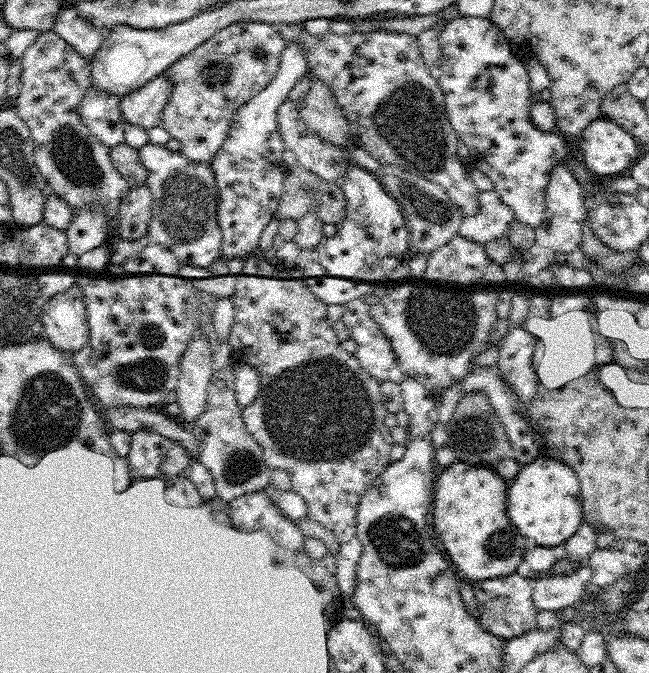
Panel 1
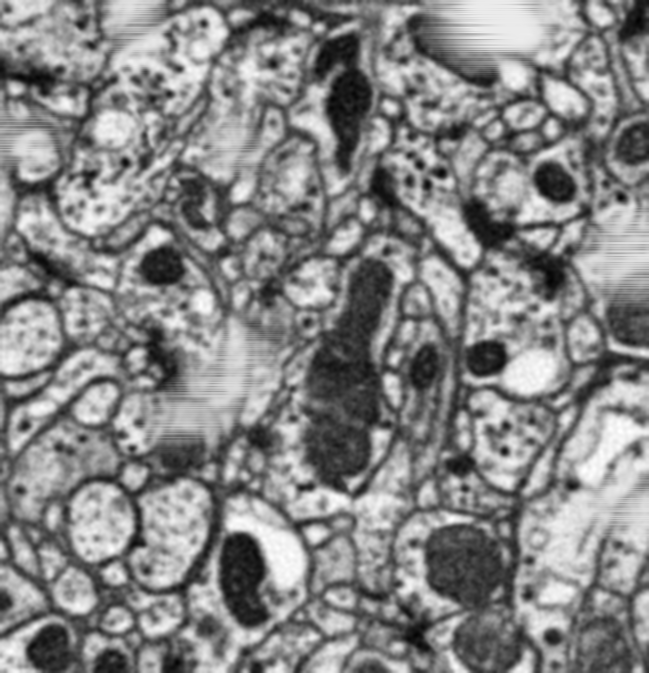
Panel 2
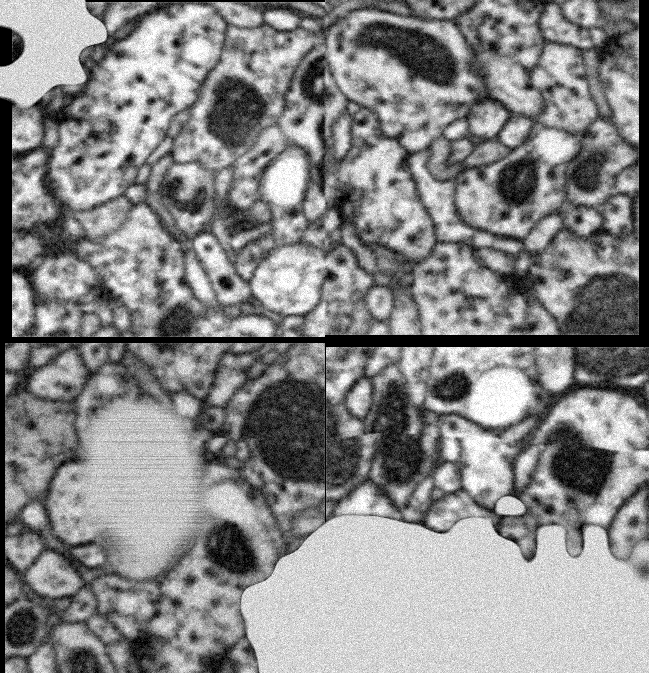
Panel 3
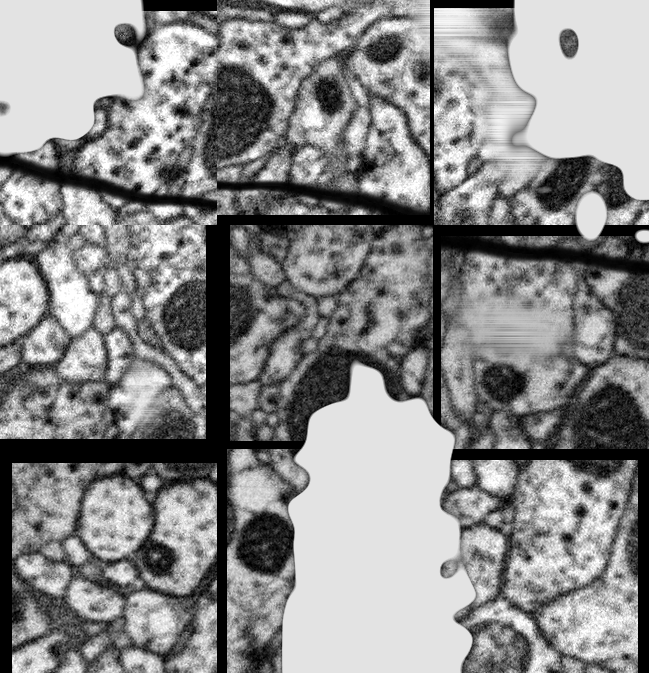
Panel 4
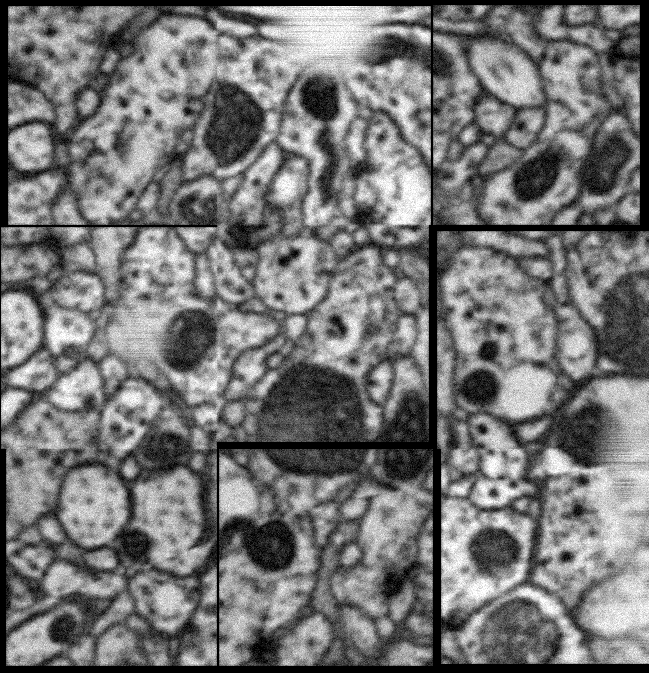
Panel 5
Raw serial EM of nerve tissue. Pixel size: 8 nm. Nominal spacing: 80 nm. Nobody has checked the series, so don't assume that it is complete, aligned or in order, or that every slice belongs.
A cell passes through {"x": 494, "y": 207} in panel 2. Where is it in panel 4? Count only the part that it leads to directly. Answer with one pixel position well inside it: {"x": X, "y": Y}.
{"x": 564, "y": 193}

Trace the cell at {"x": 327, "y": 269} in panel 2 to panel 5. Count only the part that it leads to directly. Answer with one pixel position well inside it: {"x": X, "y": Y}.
{"x": 292, "y": 276}

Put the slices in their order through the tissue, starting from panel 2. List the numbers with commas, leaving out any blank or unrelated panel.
2, 3, 5, 4, 1

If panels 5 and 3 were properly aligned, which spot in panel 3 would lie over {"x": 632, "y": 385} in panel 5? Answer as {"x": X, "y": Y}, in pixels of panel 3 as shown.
{"x": 605, "y": 395}

